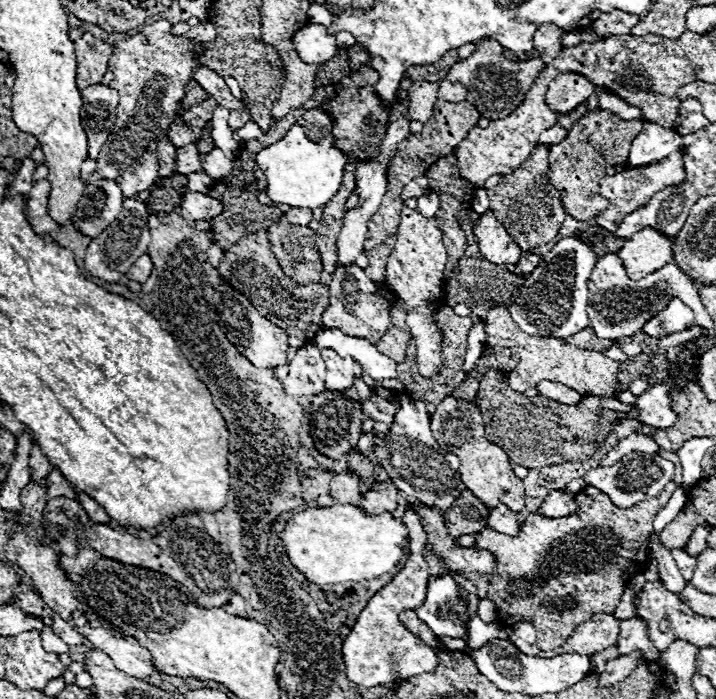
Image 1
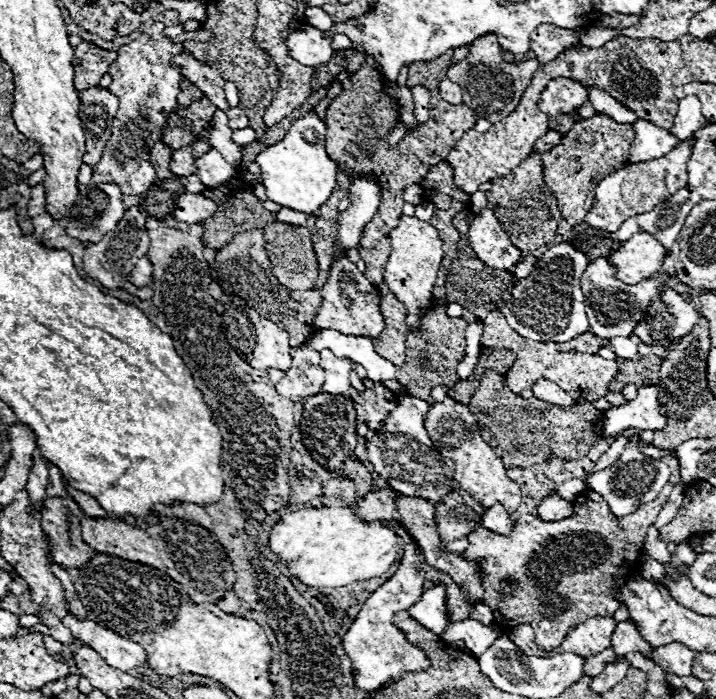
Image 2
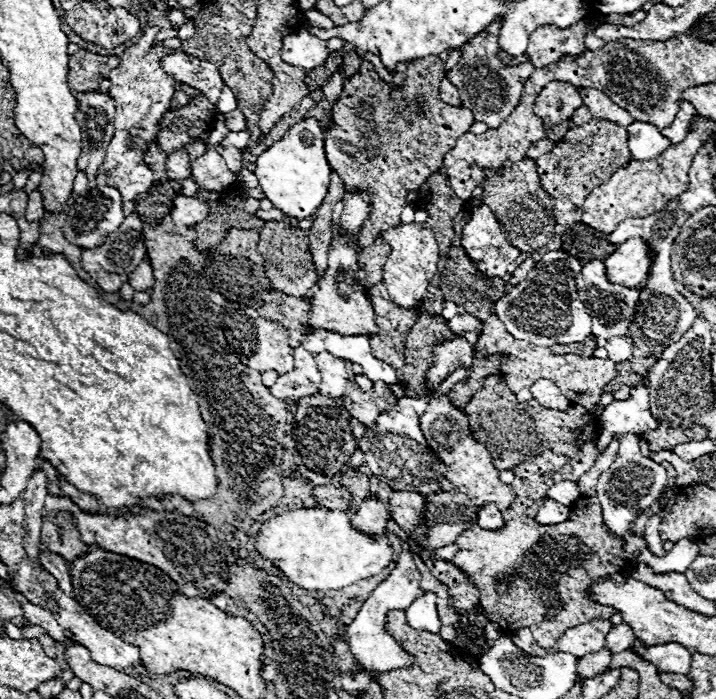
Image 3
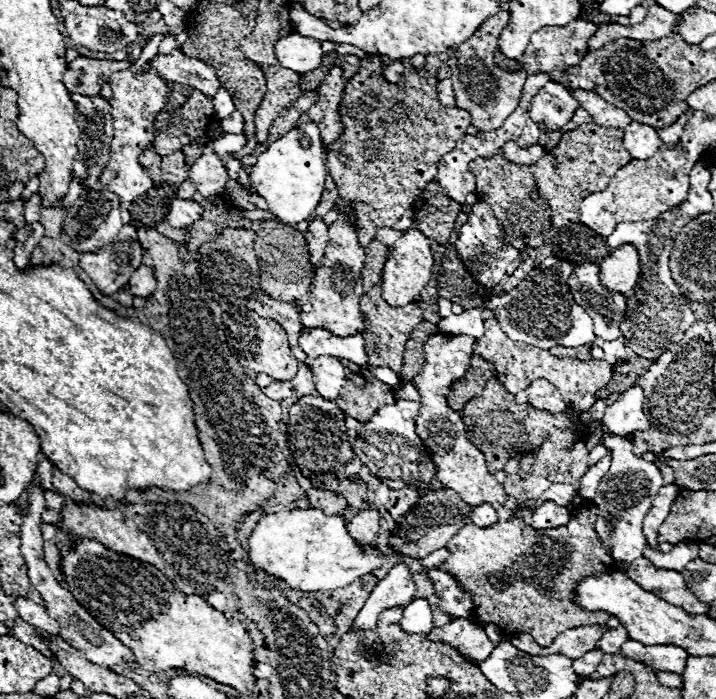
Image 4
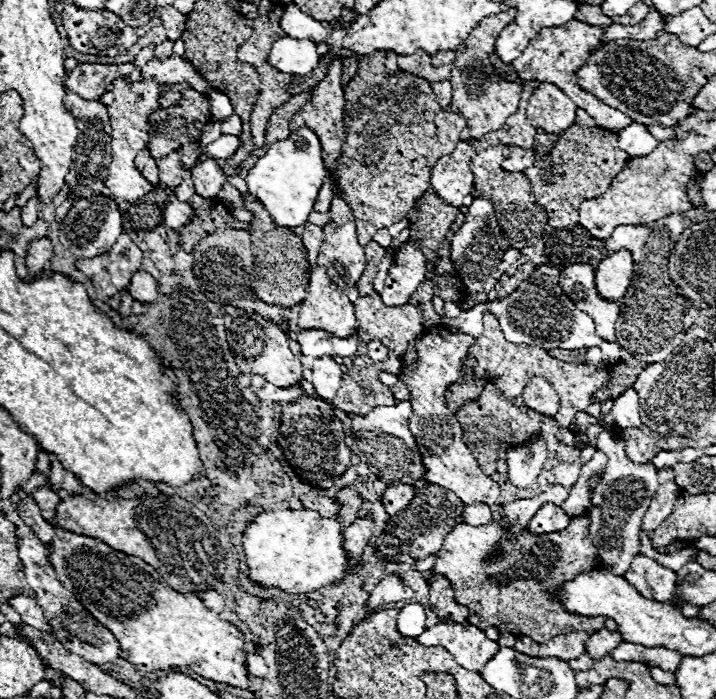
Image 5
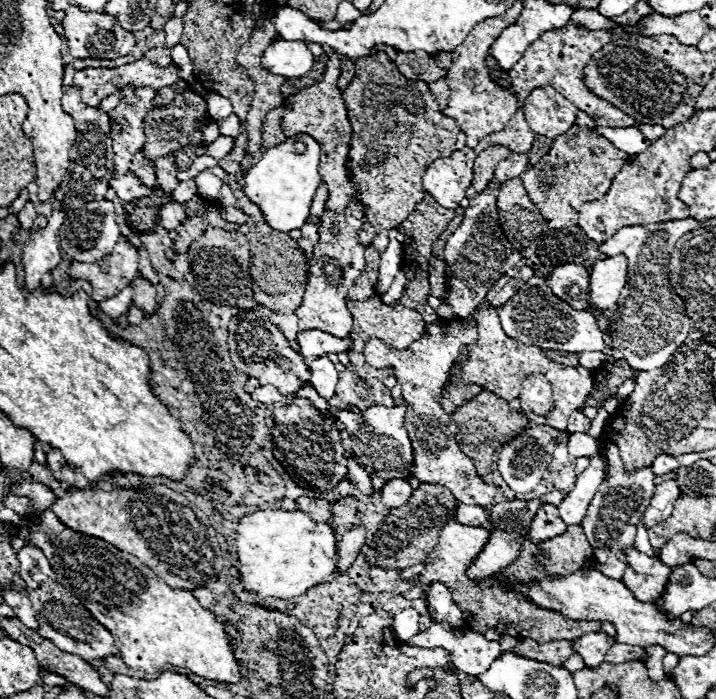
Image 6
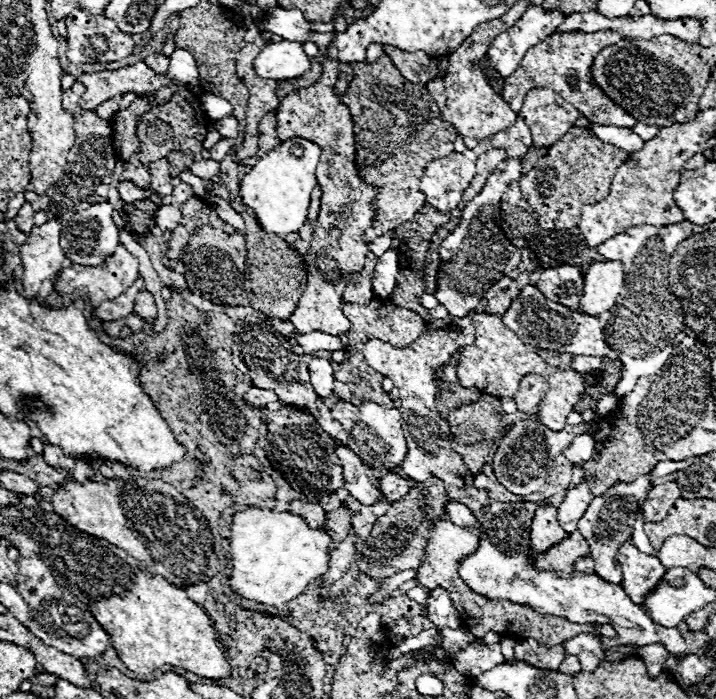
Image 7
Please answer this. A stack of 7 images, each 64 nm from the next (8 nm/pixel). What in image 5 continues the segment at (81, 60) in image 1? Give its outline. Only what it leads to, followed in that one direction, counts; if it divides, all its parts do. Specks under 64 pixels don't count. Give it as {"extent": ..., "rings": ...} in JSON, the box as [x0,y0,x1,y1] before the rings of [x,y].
{"extent":[66,64,134,100],"rings":[[[76,64],[76,68],[66,76],[66,90],[78,92],[84,100],[98,100],[106,90],[112,88],[116,76],[128,76],[134,64]]]}

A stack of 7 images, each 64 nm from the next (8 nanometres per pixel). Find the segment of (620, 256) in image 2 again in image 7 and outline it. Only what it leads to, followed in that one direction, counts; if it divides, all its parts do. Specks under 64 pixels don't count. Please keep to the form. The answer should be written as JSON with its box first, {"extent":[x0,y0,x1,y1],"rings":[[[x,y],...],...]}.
{"extent":[580,260,624,316],"rings":[[[616,260],[596,262],[584,276],[584,294],[580,300],[582,312],[600,316],[616,304],[620,288],[624,286],[624,270]]]}

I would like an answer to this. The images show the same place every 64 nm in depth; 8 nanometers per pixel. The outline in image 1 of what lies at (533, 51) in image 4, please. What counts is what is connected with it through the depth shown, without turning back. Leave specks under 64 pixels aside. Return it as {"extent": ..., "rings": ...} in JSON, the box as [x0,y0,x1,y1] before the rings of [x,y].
{"extent":[534,24,564,60],"rings":[[[544,24],[536,30],[534,34],[534,48],[538,50],[540,58],[542,60],[548,60],[548,58],[556,58],[558,52],[564,48],[562,44],[562,32],[558,26],[554,24]]]}

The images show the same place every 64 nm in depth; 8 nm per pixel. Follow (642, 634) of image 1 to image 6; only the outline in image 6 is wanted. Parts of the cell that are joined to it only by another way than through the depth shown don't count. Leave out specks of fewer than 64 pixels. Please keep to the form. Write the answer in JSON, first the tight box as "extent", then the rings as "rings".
{"extent":[574,632,616,668],"rings":[[[592,632],[592,634],[584,634],[576,640],[574,648],[576,652],[584,658],[588,668],[598,666],[600,662],[604,662],[604,656],[608,652],[608,648],[612,648],[616,644],[614,636],[608,636],[606,632]]]}

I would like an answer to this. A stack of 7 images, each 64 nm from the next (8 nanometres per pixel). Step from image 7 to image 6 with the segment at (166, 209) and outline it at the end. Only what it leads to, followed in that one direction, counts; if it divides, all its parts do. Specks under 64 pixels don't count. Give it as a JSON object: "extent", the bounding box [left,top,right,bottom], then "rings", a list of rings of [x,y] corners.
{"extent":[160,202,186,230],"rings":[[[170,202],[160,208],[160,226],[166,230],[178,228],[186,220],[186,206],[178,202]]]}

